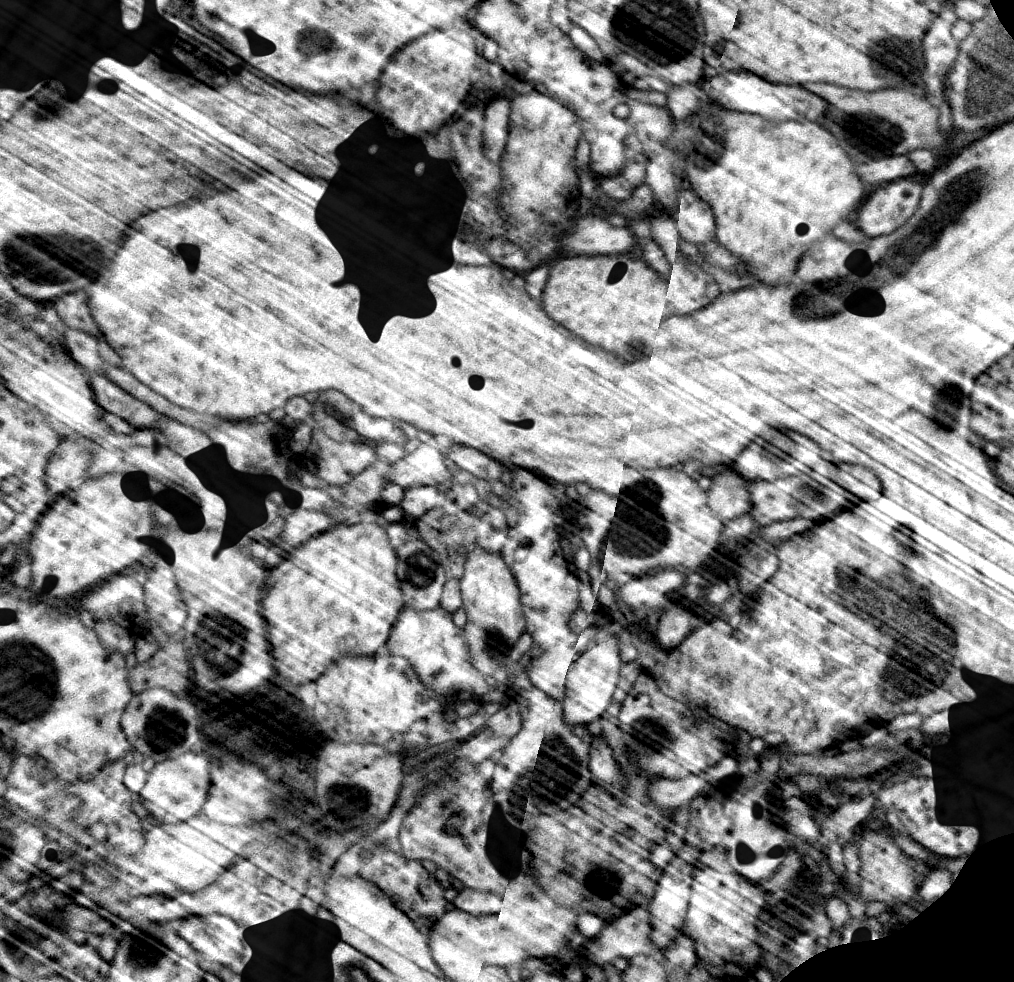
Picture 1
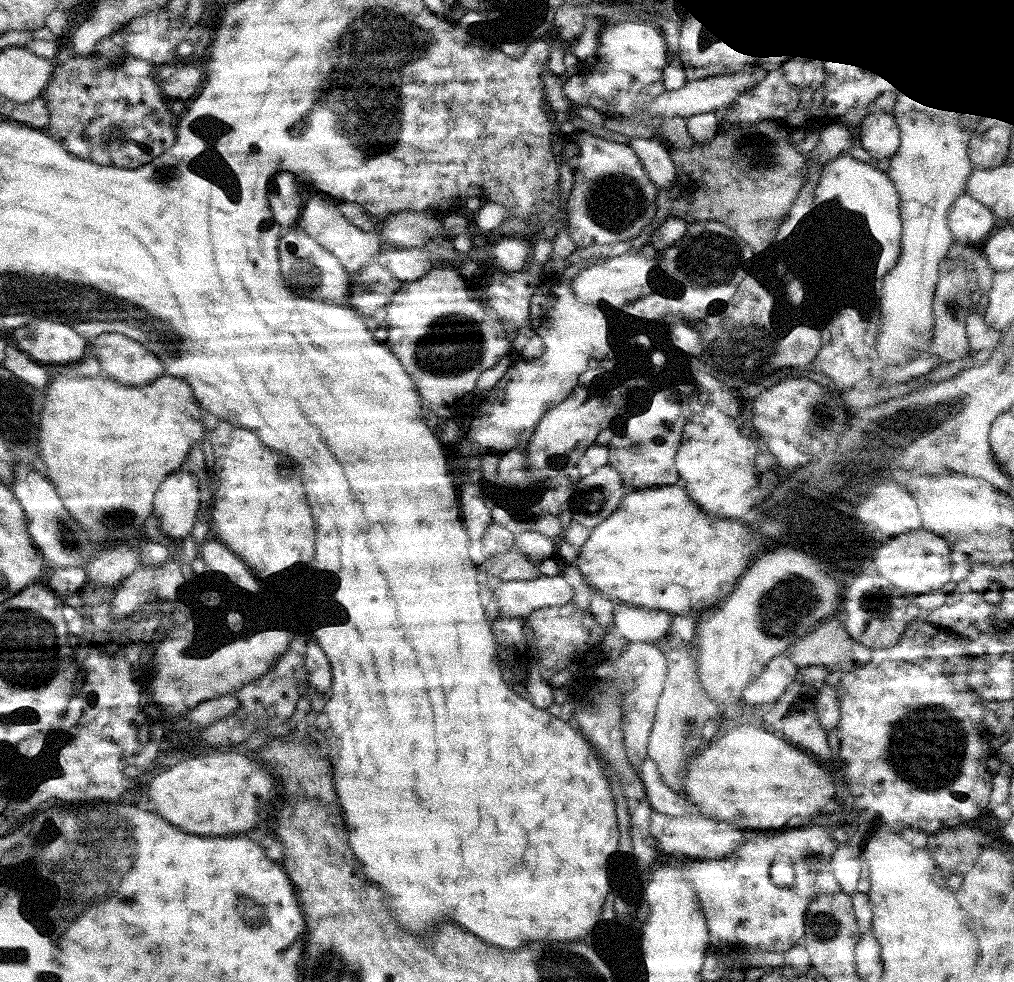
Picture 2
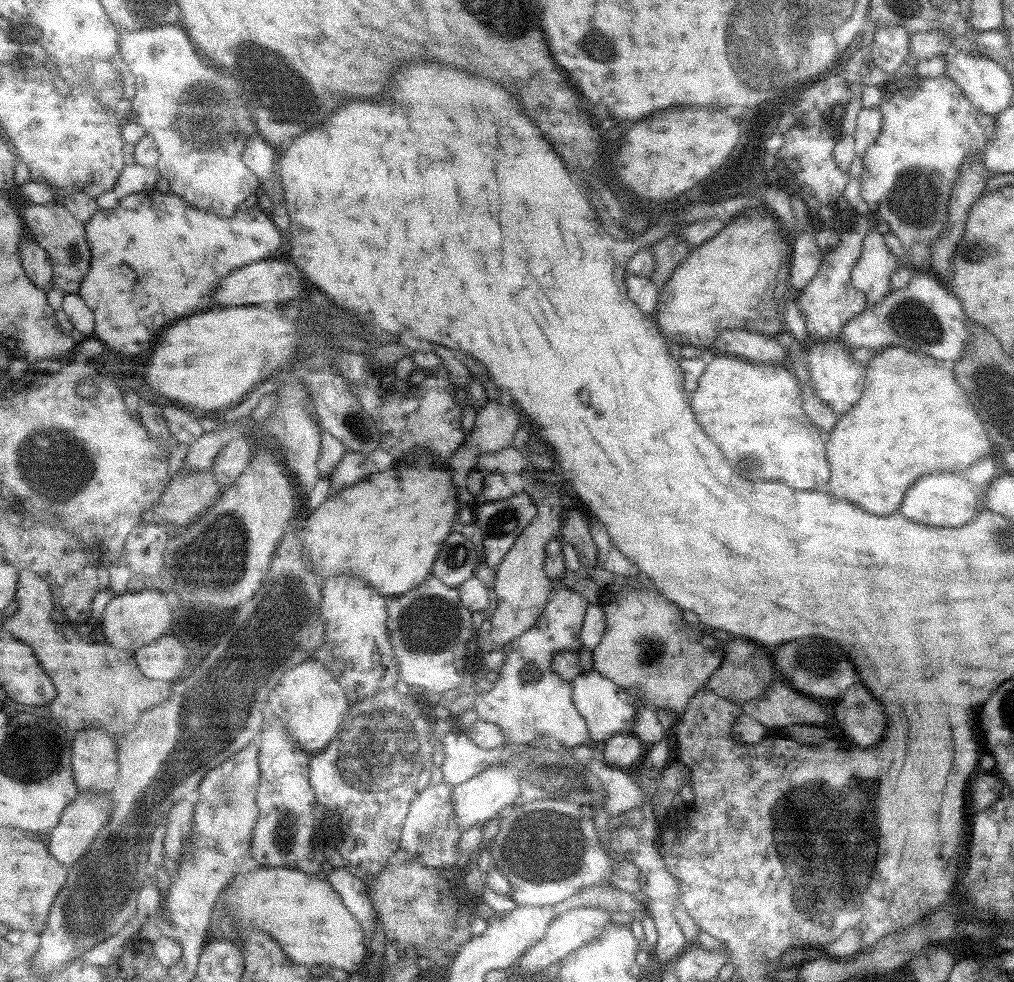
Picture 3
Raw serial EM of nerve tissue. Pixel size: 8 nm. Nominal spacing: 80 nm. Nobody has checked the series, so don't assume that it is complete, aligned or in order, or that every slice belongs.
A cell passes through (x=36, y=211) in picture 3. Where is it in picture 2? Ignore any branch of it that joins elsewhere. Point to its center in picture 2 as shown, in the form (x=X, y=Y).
(x=830, y=932)

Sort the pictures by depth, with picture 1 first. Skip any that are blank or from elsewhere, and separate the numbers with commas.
1, 2, 3

